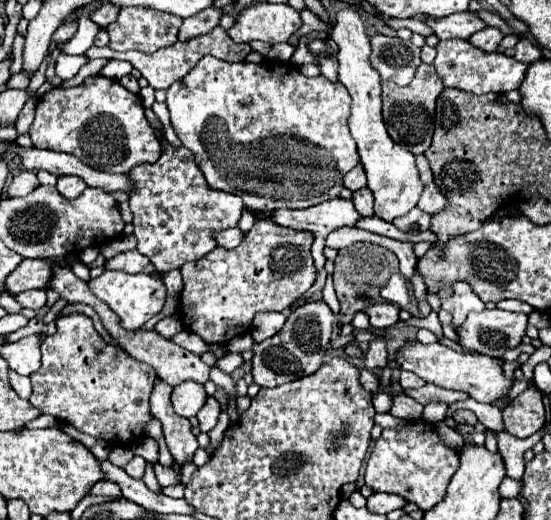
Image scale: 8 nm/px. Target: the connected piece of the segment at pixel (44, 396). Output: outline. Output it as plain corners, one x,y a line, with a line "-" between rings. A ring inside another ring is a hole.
72,313
56,321
56,333
48,335
42,341
42,367
34,371
30,379
34,389
30,395
30,403
38,407
40,413
66,421
78,431
108,441
110,445
136,445
144,439
144,427
152,419
148,401
158,375
154,373
154,369
150,369
150,365
140,363
128,353
124,353
120,347
106,343
94,329
90,317

